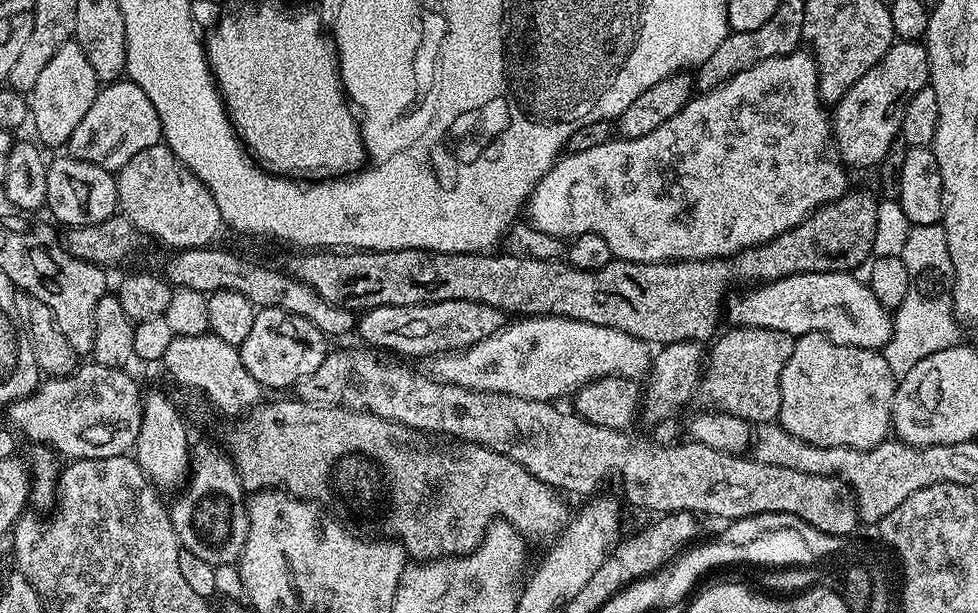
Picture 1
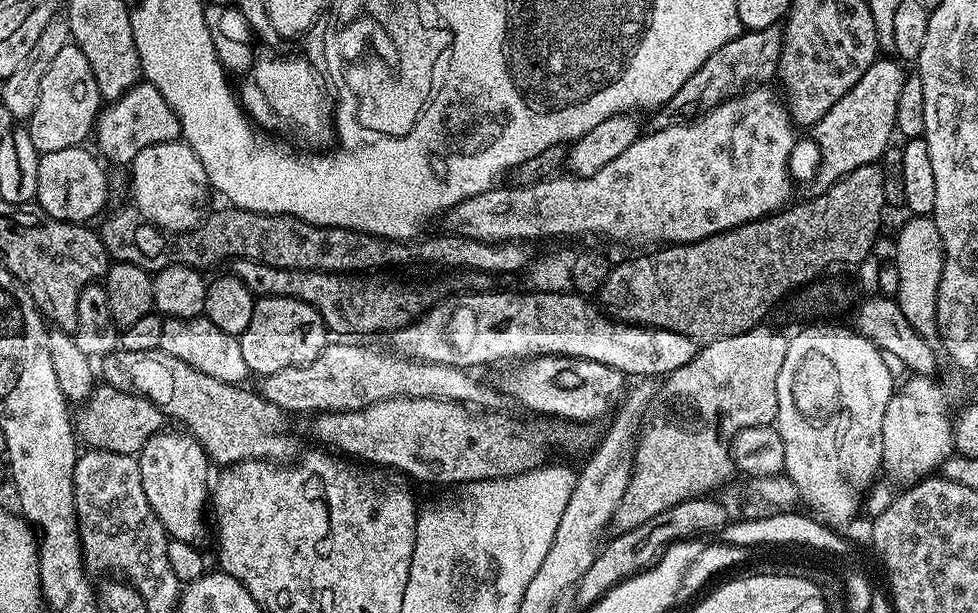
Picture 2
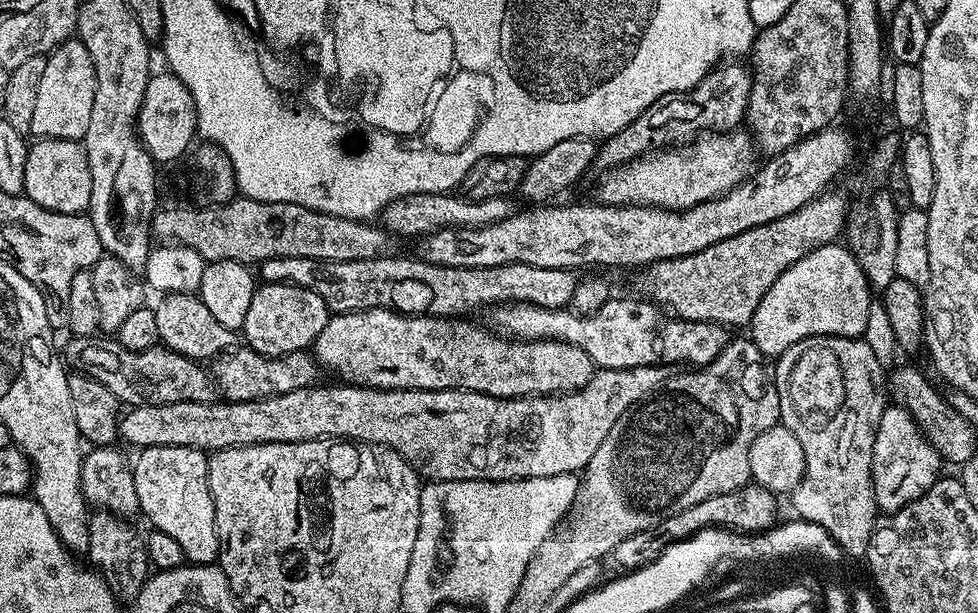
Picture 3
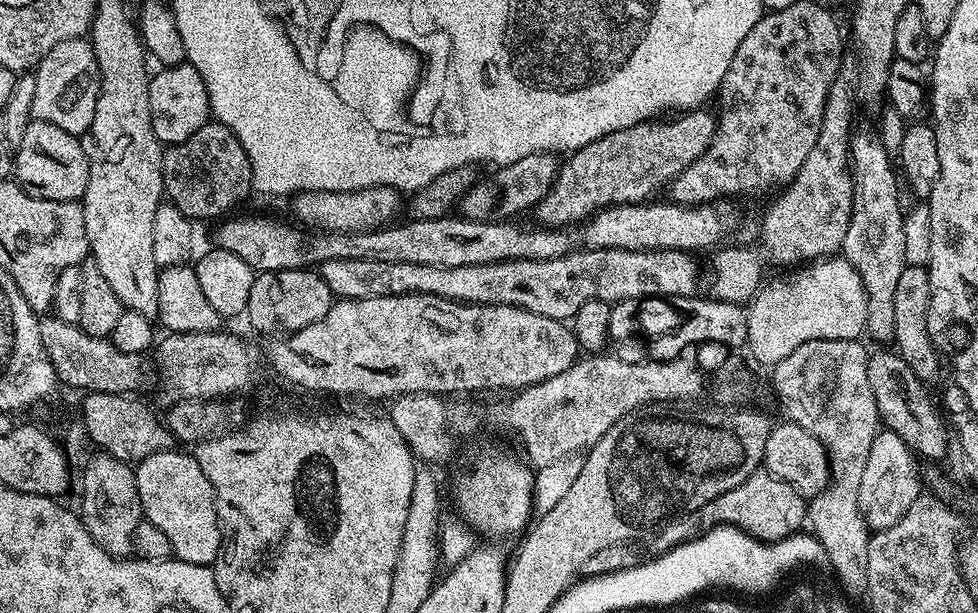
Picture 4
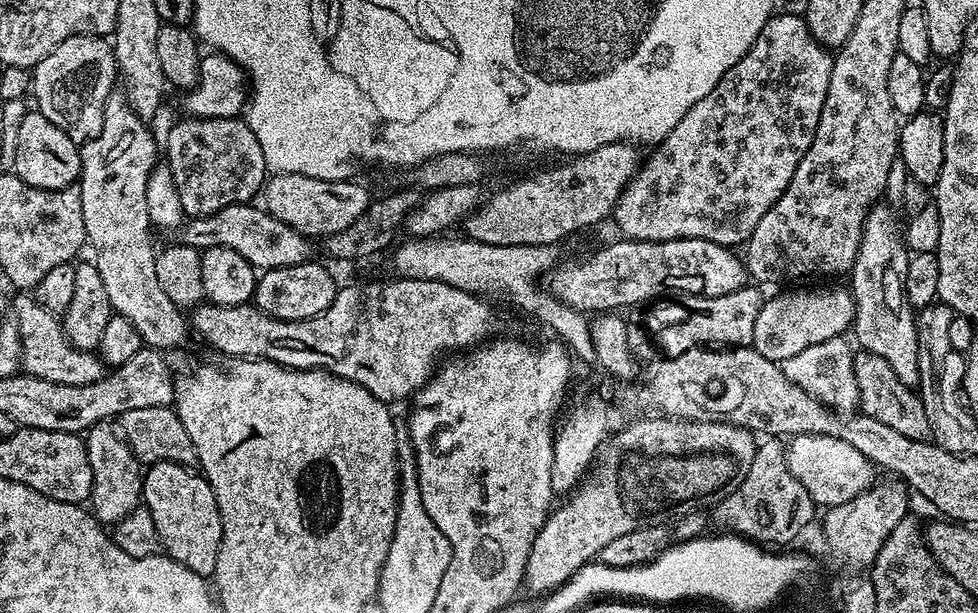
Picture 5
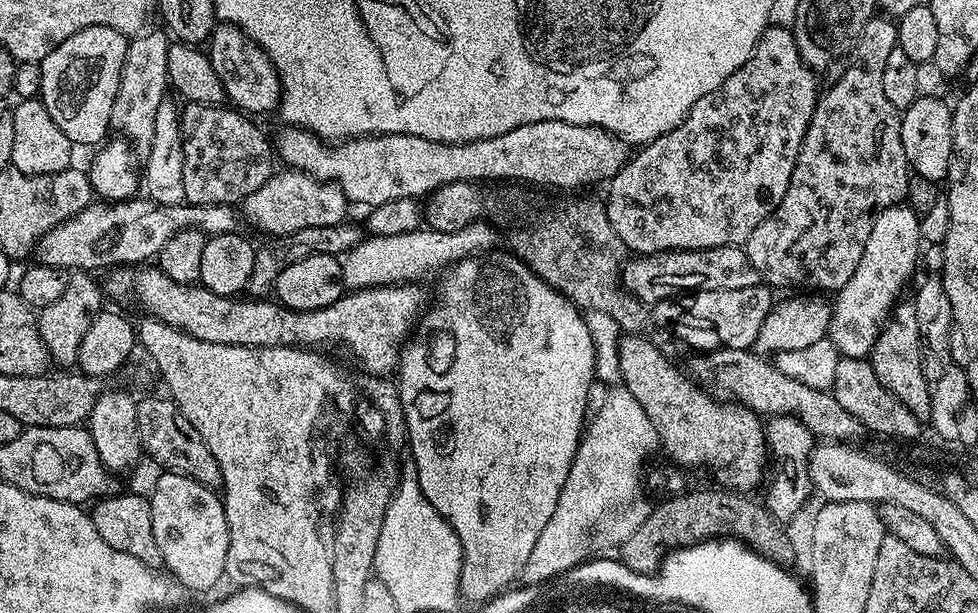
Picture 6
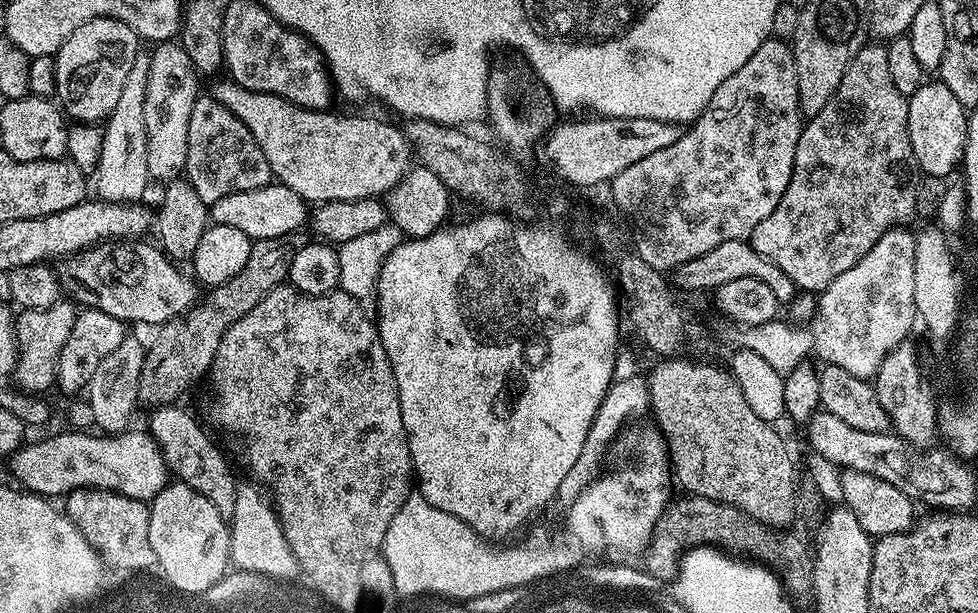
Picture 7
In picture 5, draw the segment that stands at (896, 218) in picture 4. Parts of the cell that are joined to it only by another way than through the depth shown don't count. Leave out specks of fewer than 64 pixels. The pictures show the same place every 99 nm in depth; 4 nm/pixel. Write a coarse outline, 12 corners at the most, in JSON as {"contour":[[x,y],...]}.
{"contour":[[873,204],[850,273],[855,343],[920,383],[910,252]]}

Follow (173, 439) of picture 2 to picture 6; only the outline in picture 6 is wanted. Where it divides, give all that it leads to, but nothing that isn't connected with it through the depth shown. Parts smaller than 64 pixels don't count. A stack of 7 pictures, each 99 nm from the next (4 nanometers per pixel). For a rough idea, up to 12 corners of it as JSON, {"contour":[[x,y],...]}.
{"contour":[[166,471],[150,491],[154,542],[185,589],[228,564],[223,499]]}

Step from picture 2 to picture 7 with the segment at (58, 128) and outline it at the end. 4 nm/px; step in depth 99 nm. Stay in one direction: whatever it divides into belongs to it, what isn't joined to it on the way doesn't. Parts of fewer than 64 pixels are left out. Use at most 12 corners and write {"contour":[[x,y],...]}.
{"contour":[[94,18],[54,59],[69,121],[118,106],[140,52],[136,31]]}

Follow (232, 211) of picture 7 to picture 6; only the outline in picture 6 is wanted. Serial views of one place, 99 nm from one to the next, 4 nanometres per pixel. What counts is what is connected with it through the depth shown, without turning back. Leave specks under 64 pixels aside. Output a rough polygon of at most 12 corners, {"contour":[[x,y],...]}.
{"contour":[[276,170],[242,202],[269,237],[346,220],[339,185]]}

